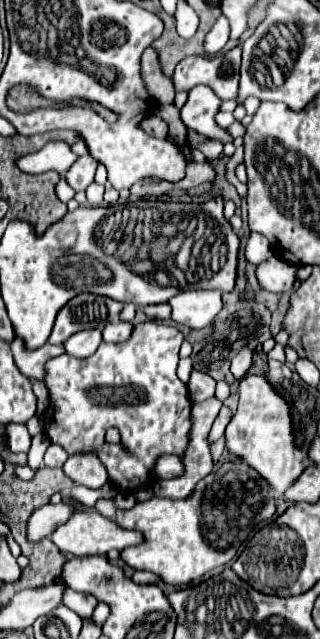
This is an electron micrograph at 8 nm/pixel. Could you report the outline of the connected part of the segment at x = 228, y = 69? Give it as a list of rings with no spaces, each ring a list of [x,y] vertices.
[[[234,47],[224,55],[196,55],[178,63],[172,77],[176,91],[190,91],[194,85],[208,85],[220,99],[238,97],[238,73],[240,73],[242,49]]]

